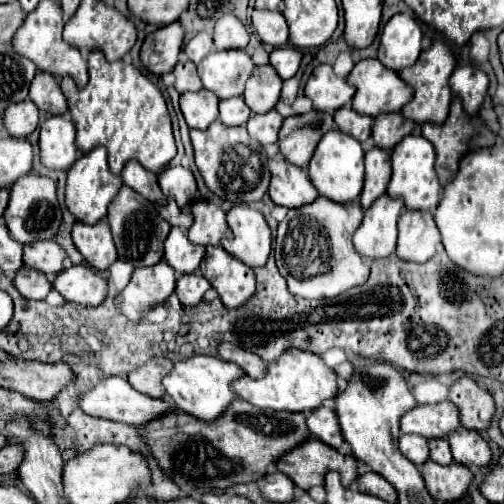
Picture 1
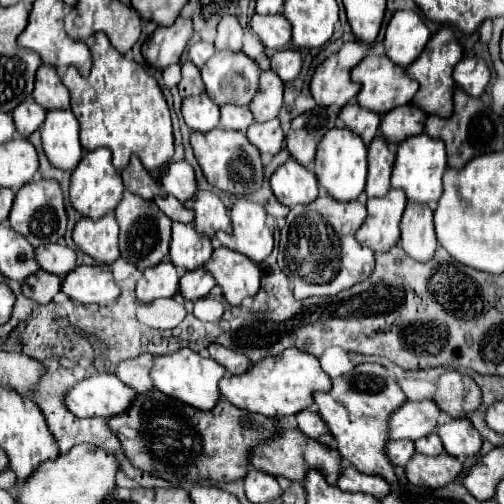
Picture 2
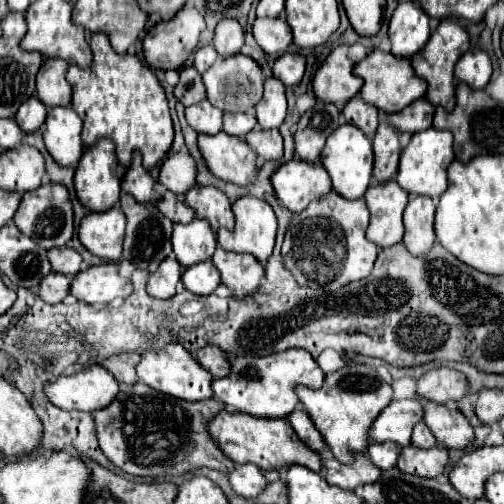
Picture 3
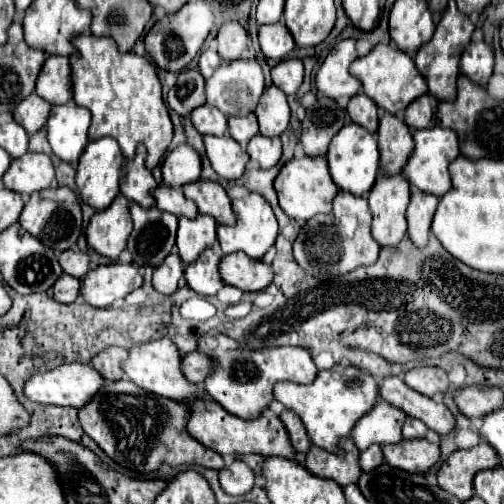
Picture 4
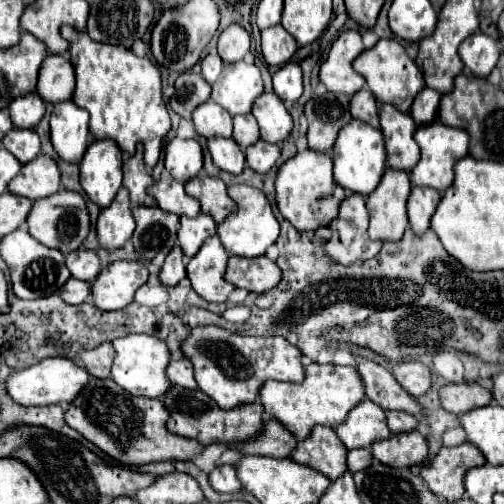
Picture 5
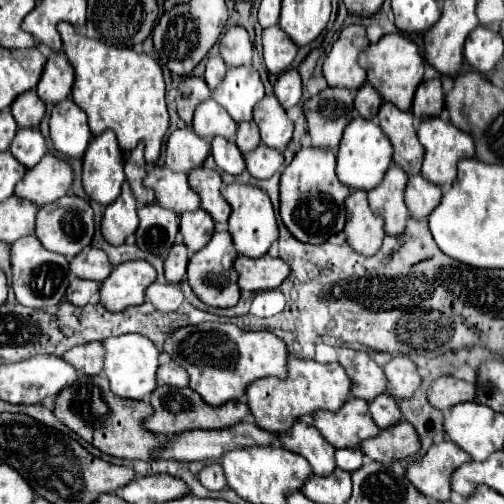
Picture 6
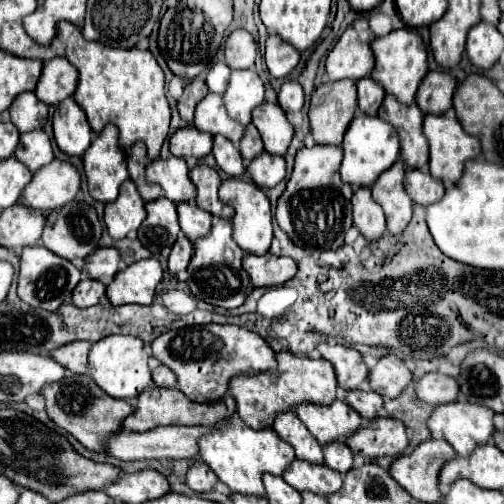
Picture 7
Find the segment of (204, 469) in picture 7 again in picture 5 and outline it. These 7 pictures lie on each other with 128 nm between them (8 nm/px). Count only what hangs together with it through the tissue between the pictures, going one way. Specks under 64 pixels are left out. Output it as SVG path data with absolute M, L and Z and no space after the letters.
M216 466L214 472L210 474L210 484L216 492L238 492L242 490L242 484L236 476L236 466Z

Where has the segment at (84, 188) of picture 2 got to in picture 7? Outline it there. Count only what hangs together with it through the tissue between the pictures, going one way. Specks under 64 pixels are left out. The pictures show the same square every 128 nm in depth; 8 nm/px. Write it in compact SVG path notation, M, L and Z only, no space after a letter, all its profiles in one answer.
M108 124L84 154L84 172L90 196L100 202L116 200L120 184L128 180L124 150L118 142L118 128Z

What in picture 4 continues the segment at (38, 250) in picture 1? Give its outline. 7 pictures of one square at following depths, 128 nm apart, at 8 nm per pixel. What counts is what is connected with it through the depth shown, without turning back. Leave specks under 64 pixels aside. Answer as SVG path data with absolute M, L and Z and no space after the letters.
M64 250L60 256L58 256L58 262L62 266L62 270L70 276L76 276L76 278L82 278L86 272L88 272L88 254L86 252L76 252L76 250Z

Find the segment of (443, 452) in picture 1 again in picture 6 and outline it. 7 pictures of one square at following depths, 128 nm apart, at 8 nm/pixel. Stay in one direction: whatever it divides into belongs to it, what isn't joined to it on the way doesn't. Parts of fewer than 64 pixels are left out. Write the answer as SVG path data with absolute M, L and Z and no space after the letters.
M382 394L374 402L370 402L370 414L380 428L390 428L402 420L398 402L388 394Z

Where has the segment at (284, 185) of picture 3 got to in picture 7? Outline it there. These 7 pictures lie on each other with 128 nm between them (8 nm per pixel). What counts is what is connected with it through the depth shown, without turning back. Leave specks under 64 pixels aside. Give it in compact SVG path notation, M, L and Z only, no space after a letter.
M312 146L296 154L294 170L284 194L278 198L276 222L296 246L306 250L336 250L344 244L344 234L352 226L352 186L332 180L342 162L342 148Z

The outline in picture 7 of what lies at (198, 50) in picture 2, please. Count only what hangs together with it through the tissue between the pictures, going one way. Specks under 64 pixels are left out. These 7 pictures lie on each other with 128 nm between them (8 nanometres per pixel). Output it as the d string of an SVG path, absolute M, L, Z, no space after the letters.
M216 62L208 76L206 76L206 84L210 88L210 92L216 92L216 94L222 94L224 88L228 86L228 76L230 76L230 68L224 64L224 62Z

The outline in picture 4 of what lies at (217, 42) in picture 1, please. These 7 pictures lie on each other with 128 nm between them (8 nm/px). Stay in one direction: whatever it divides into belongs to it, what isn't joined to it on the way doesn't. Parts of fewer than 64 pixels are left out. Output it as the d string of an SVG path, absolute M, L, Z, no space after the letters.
M228 20L220 26L216 42L220 58L236 60L248 48L248 32L236 20Z

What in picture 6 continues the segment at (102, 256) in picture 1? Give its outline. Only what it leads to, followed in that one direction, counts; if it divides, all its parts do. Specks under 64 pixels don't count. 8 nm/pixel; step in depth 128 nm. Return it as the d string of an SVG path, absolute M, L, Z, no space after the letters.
M124 182L122 194L110 206L106 206L100 230L106 242L120 246L124 244L126 236L136 232L136 228L138 228L136 200L132 196L132 190L128 188L128 182Z

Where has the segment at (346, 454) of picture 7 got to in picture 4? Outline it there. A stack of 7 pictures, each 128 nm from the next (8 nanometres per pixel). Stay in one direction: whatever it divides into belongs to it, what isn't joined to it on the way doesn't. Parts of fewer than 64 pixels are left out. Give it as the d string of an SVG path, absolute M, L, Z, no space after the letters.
M370 446L364 452L360 452L360 466L366 472L370 472L372 468L378 468L382 462L384 462L382 446Z

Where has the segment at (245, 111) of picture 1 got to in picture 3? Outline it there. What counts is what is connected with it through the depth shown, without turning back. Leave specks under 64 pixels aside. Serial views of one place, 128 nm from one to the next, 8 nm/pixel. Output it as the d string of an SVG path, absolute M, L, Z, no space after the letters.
M226 112L224 114L224 132L232 134L232 136L244 138L256 126L258 126L258 120L256 120L254 112L242 112L242 114Z

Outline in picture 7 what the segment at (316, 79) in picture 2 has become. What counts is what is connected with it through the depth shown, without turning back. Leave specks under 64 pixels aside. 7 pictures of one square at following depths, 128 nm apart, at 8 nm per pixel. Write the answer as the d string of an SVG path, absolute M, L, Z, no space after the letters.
M366 18L350 24L326 58L328 78L332 82L342 78L358 82L360 78L368 76L374 68L374 56L370 50L372 40L374 34L368 28Z

